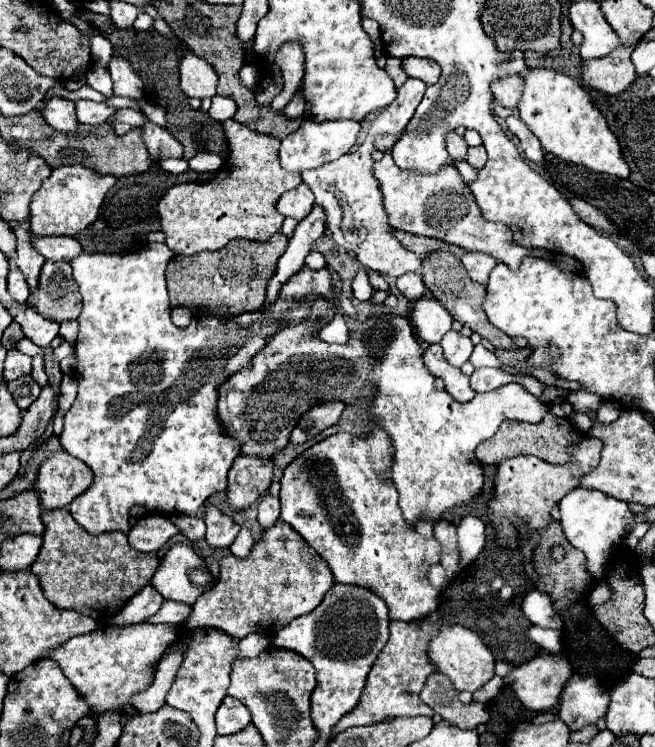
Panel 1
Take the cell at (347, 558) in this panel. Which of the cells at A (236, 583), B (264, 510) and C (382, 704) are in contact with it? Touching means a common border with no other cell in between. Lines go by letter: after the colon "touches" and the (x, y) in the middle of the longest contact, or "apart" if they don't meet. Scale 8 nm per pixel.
A: touches (310, 546)
B: touches (280, 507)
C: touches (408, 621)

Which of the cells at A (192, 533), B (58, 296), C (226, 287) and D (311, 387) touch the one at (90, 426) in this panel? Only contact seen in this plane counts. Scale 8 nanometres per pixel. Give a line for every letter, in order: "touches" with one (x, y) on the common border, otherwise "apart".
A: touches (181, 513)
B: touches (78, 288)
C: touches (226, 316)
D: touches (250, 365)

